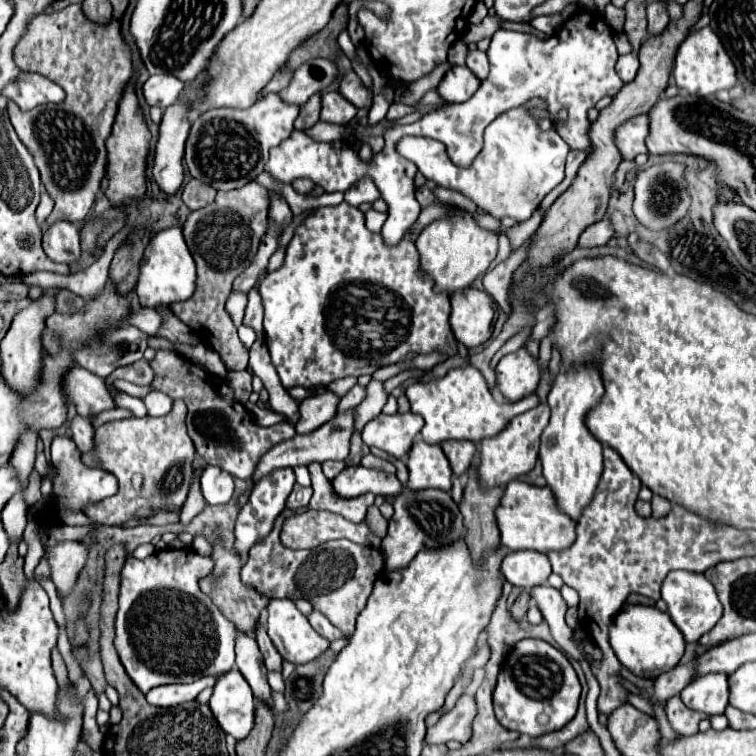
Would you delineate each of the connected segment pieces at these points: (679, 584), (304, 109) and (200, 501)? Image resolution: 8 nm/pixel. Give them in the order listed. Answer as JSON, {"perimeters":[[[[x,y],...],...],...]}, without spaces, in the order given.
{"perimeters":[[[[686,570],[670,572],[662,584],[662,600],[668,604],[668,614],[684,634],[686,642],[698,642],[706,632],[710,632],[716,626],[716,622],[722,616],[722,604],[716,596],[712,582],[698,572]]],[[[314,94],[304,106],[300,106],[300,116],[294,126],[298,130],[306,130],[312,124],[316,124],[318,118],[320,118],[320,94]]],[[[203,468],[195,471],[194,483],[188,493],[187,499],[182,507],[179,522],[187,526],[194,516],[200,513],[206,506],[206,501],[200,491],[200,477]]]]}

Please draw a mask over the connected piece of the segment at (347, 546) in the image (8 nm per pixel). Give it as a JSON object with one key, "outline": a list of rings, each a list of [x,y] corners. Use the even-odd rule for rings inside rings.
{"outline":[[[284,510],[276,518],[270,534],[250,548],[250,558],[242,568],[242,582],[254,586],[268,598],[304,598],[346,636],[352,636],[356,618],[364,610],[366,600],[372,592],[372,584],[384,568],[382,552],[358,546],[350,540],[326,542],[324,546],[312,550],[286,548],[280,542],[280,530],[282,522],[292,514],[296,512]]]}

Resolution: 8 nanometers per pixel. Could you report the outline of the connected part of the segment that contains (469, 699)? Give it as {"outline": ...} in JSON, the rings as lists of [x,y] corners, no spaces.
{"outline":[[[462,694],[456,706],[444,714],[438,724],[426,730],[426,744],[444,744],[448,740],[458,740],[466,743],[470,738],[470,724],[476,712],[476,702],[474,696]]]}

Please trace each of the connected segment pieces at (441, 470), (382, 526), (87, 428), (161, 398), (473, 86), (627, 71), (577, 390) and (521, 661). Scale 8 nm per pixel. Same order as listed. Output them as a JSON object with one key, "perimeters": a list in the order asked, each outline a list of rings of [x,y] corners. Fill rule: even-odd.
{"perimeters":[[[[422,440],[414,442],[410,454],[408,454],[408,470],[410,490],[426,490],[426,488],[438,488],[438,490],[450,490],[452,488],[452,470],[448,464],[448,458],[444,456],[442,448],[438,444],[426,444]]],[[[370,506],[370,510],[368,510],[368,526],[370,526],[370,530],[372,530],[376,536],[380,536],[380,538],[386,536],[388,520],[380,514],[380,510],[378,510],[376,506]]],[[[78,414],[70,420],[70,430],[72,430],[72,440],[76,442],[76,446],[82,454],[90,452],[94,448],[94,428],[92,428],[90,420],[86,420]]],[[[152,390],[142,400],[144,400],[146,408],[148,408],[148,416],[164,416],[172,408],[172,400],[162,392],[154,392]]],[[[452,66],[438,84],[440,96],[450,102],[466,102],[480,86],[480,78],[470,74],[466,66]]],[[[634,54],[620,56],[620,58],[618,58],[618,64],[616,64],[616,72],[618,72],[618,76],[620,76],[624,82],[634,80],[634,76],[636,76],[636,72],[638,72],[638,58],[636,58]]],[[[578,366],[576,372],[572,374],[560,372],[548,394],[548,406],[552,410],[552,416],[550,416],[550,424],[542,432],[540,462],[544,468],[544,478],[556,498],[558,508],[574,522],[578,522],[582,510],[592,502],[604,470],[602,446],[588,432],[584,424],[586,412],[600,402],[602,394],[604,394],[604,386],[600,374],[596,368],[590,366]]],[[[526,638],[504,658],[494,690],[494,712],[504,728],[536,738],[560,730],[574,718],[580,692],[582,686],[578,674],[564,652],[544,640]]]]}

